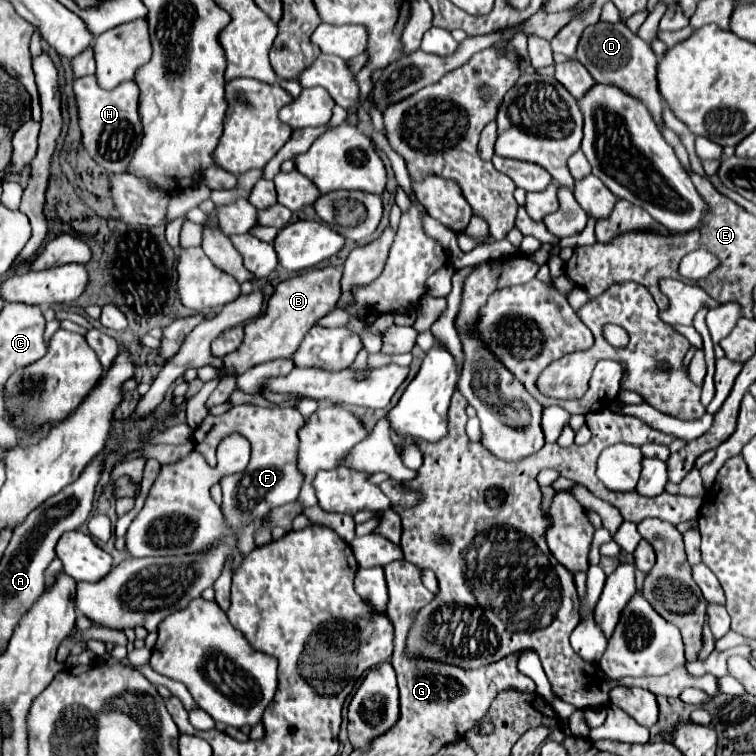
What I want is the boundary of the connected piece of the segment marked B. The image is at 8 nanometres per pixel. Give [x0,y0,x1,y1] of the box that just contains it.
[224,266,340,376]

